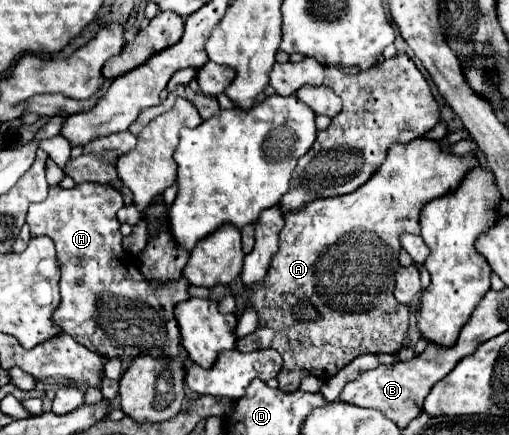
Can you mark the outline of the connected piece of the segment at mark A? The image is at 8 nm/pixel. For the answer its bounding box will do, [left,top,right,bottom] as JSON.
[236,138,482,392]

